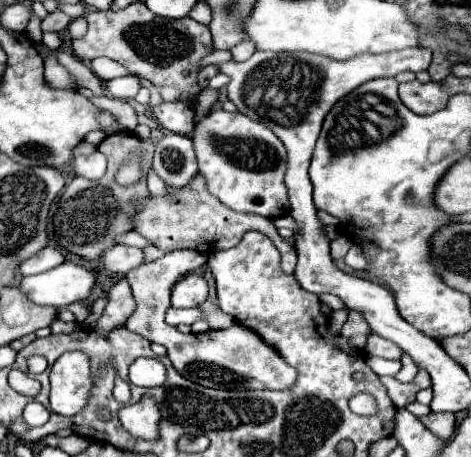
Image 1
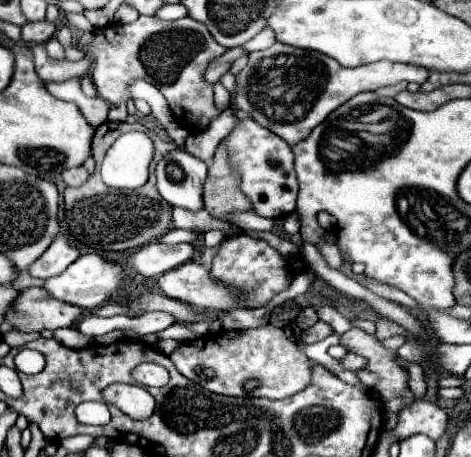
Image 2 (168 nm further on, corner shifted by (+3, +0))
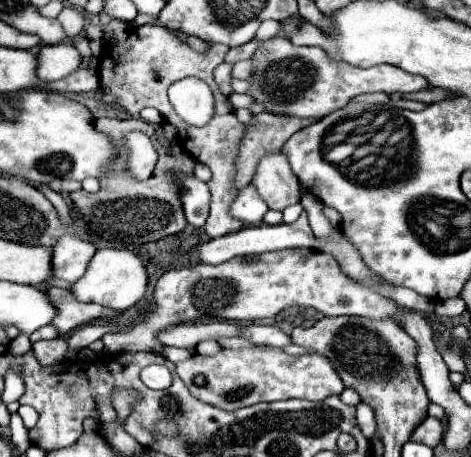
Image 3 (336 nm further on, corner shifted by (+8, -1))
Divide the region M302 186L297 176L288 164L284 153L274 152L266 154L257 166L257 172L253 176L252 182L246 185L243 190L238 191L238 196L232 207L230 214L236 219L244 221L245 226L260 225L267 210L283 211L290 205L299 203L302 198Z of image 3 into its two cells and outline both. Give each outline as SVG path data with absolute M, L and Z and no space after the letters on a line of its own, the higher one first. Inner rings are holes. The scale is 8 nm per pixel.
M274 152L263 156L252 183L269 206L269 210L282 212L301 201L302 186L284 153Z
M250 182L243 190L238 191L238 196L230 208L230 214L244 221L245 226L255 226L263 222L267 210L269 206L259 195L254 183Z

